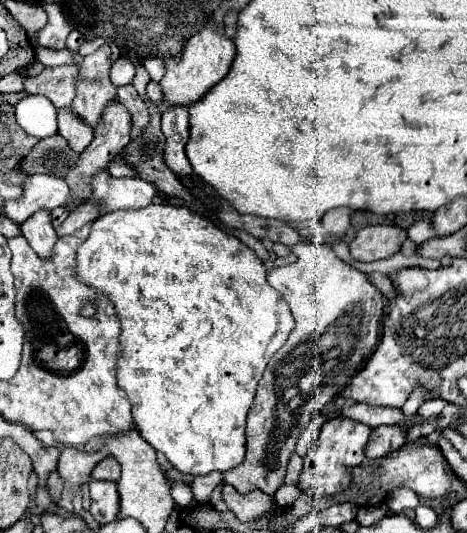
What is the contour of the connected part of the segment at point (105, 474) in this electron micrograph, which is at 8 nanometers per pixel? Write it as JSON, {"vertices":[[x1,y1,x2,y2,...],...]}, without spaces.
{"vertices":[[105,457,95,469,93,469,93,479,103,479,103,481,119,481,121,475,121,465,117,465,115,457]]}

